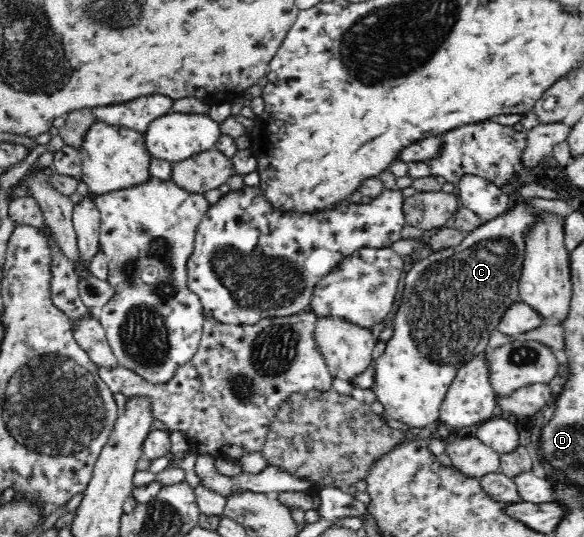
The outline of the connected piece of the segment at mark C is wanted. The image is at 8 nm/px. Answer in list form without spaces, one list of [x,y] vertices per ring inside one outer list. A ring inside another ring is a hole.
[[[523,202],[499,218],[468,232],[459,245],[433,251],[429,257],[413,265],[405,277],[401,304],[393,321],[392,338],[386,343],[384,354],[372,362],[373,385],[370,389],[385,409],[383,416],[412,428],[440,421],[441,404],[460,366],[489,349],[487,341],[491,331],[497,329],[503,313],[515,301],[521,300],[518,284],[525,255],[523,233],[533,225],[533,221],[537,221],[537,217],[537,213]]]

